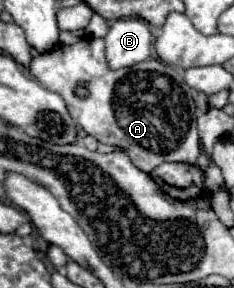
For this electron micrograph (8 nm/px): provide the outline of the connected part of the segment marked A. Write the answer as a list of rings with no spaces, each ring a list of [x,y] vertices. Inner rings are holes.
[[[84,36],[72,46],[56,46],[40,56],[36,56],[30,62],[30,74],[42,82],[44,88],[60,94],[66,100],[68,112],[76,124],[94,136],[102,144],[112,144],[112,146],[122,146],[128,154],[132,164],[140,168],[142,172],[152,172],[156,166],[162,162],[186,162],[186,164],[196,164],[200,156],[198,148],[198,130],[196,130],[196,100],[194,100],[194,90],[184,82],[184,72],[176,70],[160,60],[144,60],[132,68],[122,68],[122,70],[110,70],[106,66],[104,58],[104,40],[94,38],[94,36]],[[82,84],[86,88],[86,96],[78,98],[74,94],[76,86]]]

